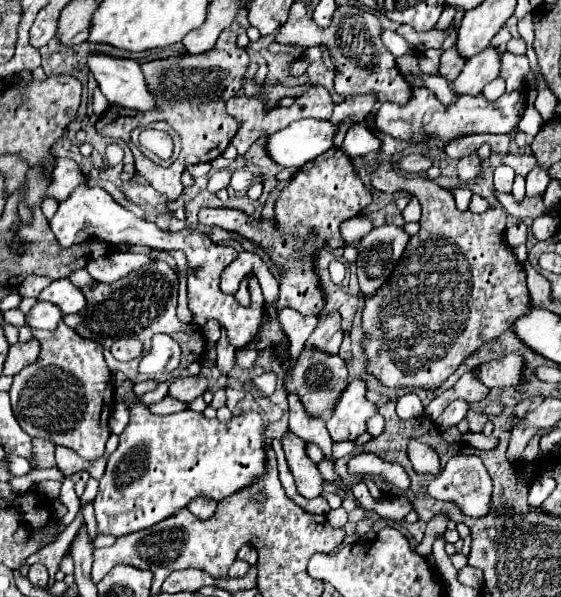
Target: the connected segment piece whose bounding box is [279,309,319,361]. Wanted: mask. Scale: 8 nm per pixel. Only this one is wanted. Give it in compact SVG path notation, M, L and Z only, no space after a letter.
M283 309L283 311L279 311L279 321L281 321L281 327L285 329L285 333L289 337L291 359L295 361L299 357L299 353L303 351L307 337L317 327L319 319L317 317L305 317L293 309Z

